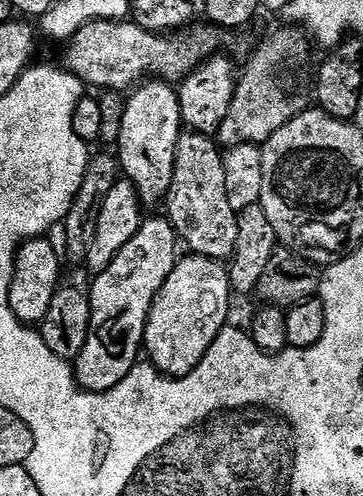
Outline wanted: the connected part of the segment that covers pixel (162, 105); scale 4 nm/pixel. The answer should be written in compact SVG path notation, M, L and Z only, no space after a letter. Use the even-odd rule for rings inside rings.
M148 79L127 94L118 142L118 164L145 206L156 205L159 201L161 204L168 196L181 132L179 95L169 82Z

